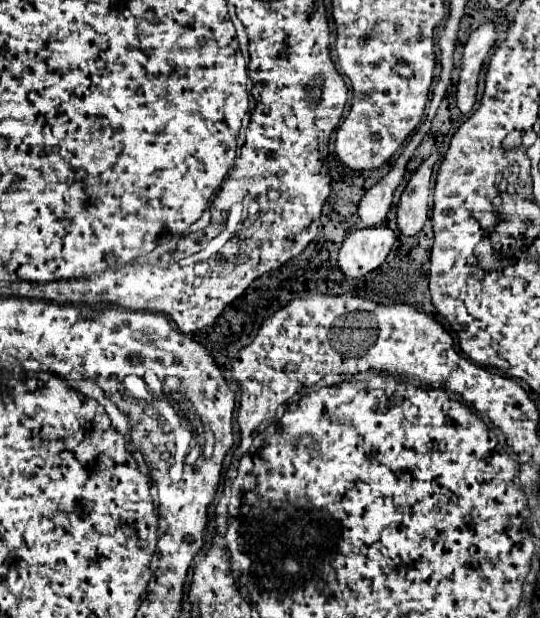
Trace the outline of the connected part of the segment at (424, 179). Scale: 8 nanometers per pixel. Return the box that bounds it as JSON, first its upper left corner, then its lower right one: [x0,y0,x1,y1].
[397,154,439,236]

